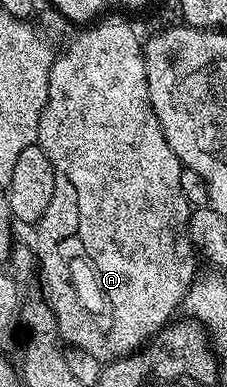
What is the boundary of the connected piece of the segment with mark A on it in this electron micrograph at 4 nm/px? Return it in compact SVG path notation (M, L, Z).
M105 17L92 25L86 26L82 35L77 35L69 43L65 52L58 54L50 71L49 102L42 111L38 125L36 146L47 153L51 165L55 169L55 193L51 197L51 205L47 205L47 213L40 234L40 250L35 260L41 266L41 283L45 286L43 298L57 315L57 328L62 340L70 347L78 347L91 357L102 361L124 359L141 350L150 342L162 327L174 318L173 310L180 308L189 292L189 286L198 274L198 252L188 235L188 221L191 208L187 197L183 197L181 184L182 166L179 157L167 145L167 137L163 137L163 129L155 117L155 109L149 100L147 89L147 69L145 68L145 52L142 40L137 40L133 27L125 19Z

